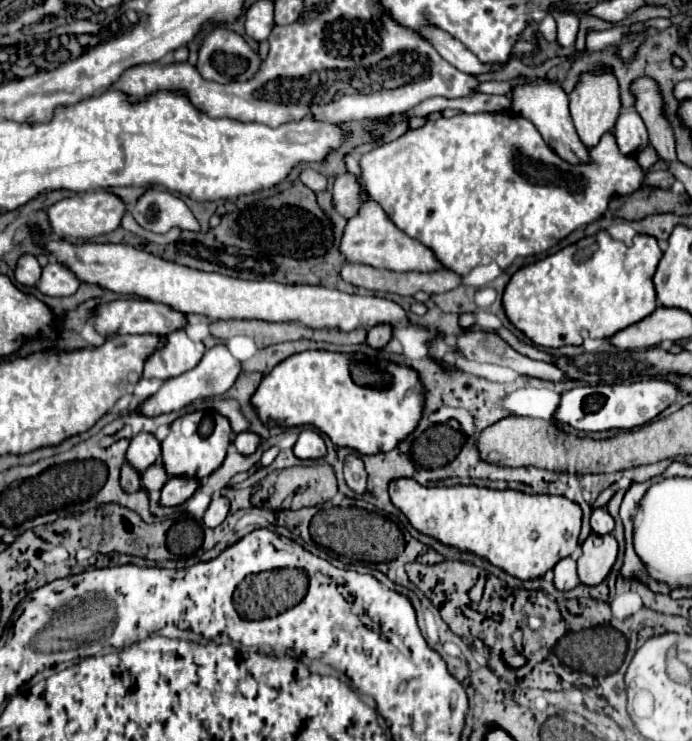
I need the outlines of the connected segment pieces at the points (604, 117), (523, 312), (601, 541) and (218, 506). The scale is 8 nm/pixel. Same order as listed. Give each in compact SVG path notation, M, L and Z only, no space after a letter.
M610 72L584 74L580 84L570 94L570 114L578 132L578 138L586 148L594 148L606 132L612 132L620 116L620 94L618 82Z
M602 230L518 270L504 290L502 304L508 320L536 346L580 346L584 338L610 338L654 312L652 276L660 258L662 250L652 236L636 234L628 246Z
M590 534L578 558L578 578L586 586L598 586L612 570L618 556L618 542L612 534Z
M216 496L216 498L210 502L210 506L208 506L206 514L204 514L204 524L206 524L208 528L216 528L216 526L220 526L220 524L226 520L228 510L230 510L230 502L228 502L228 498L224 498L224 496Z

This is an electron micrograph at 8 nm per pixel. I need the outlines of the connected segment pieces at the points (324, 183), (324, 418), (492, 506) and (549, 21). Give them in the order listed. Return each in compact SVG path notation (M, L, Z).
M314 170L302 172L302 174L300 174L300 180L302 180L302 184L306 184L308 188L312 188L314 192L326 192L326 190L328 190L328 180L326 180L322 174L314 172Z
M324 350L292 354L262 378L250 398L250 404L268 428L310 424L324 432L336 446L352 448L358 454L378 454L380 450L388 452L400 442L400 438L406 438L422 418L420 380L414 370L384 360L377 364L377 368L390 374L390 384L386 388L360 386L350 376L350 364L358 360L359 354Z
M400 478L390 484L390 500L418 532L460 552L472 552L518 580L542 578L578 546L582 510L564 496L528 496L478 486L424 488L410 478Z
M548 14L538 25L537 29L542 33L548 42L556 40L556 21Z

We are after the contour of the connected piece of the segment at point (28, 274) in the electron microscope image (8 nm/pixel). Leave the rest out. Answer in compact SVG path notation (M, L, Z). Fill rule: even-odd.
M26 254L18 260L18 266L16 266L16 280L22 284L22 286L34 286L38 280L40 280L40 264L34 256Z

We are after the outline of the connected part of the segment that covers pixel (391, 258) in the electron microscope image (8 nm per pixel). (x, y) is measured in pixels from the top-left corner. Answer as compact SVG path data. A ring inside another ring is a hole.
M362 192L362 204L360 214L348 220L346 232L340 242L340 250L350 262L368 264L374 268L386 268L394 272L436 272L444 270L444 264L436 258L436 254L424 246L422 242L408 238L394 222L384 214L384 210L378 206L378 202L368 200L368 194Z

